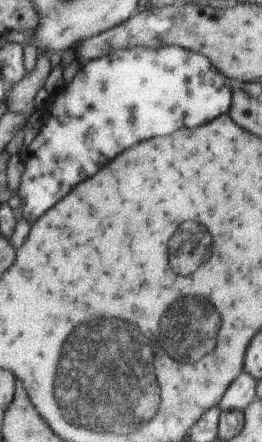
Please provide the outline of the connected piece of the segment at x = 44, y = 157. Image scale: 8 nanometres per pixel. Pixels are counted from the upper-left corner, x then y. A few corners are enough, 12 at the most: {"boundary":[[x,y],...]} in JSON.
{"boundary":[[181,46],[81,67],[20,161],[35,223],[127,147],[213,121],[231,80]]}

